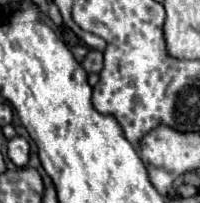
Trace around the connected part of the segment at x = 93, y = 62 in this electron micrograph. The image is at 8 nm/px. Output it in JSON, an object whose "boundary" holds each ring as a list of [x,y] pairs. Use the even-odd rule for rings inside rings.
{"boundary":[[[89,51],[87,57],[81,61],[81,65],[87,73],[99,73],[103,69],[103,53],[101,51]]]}

